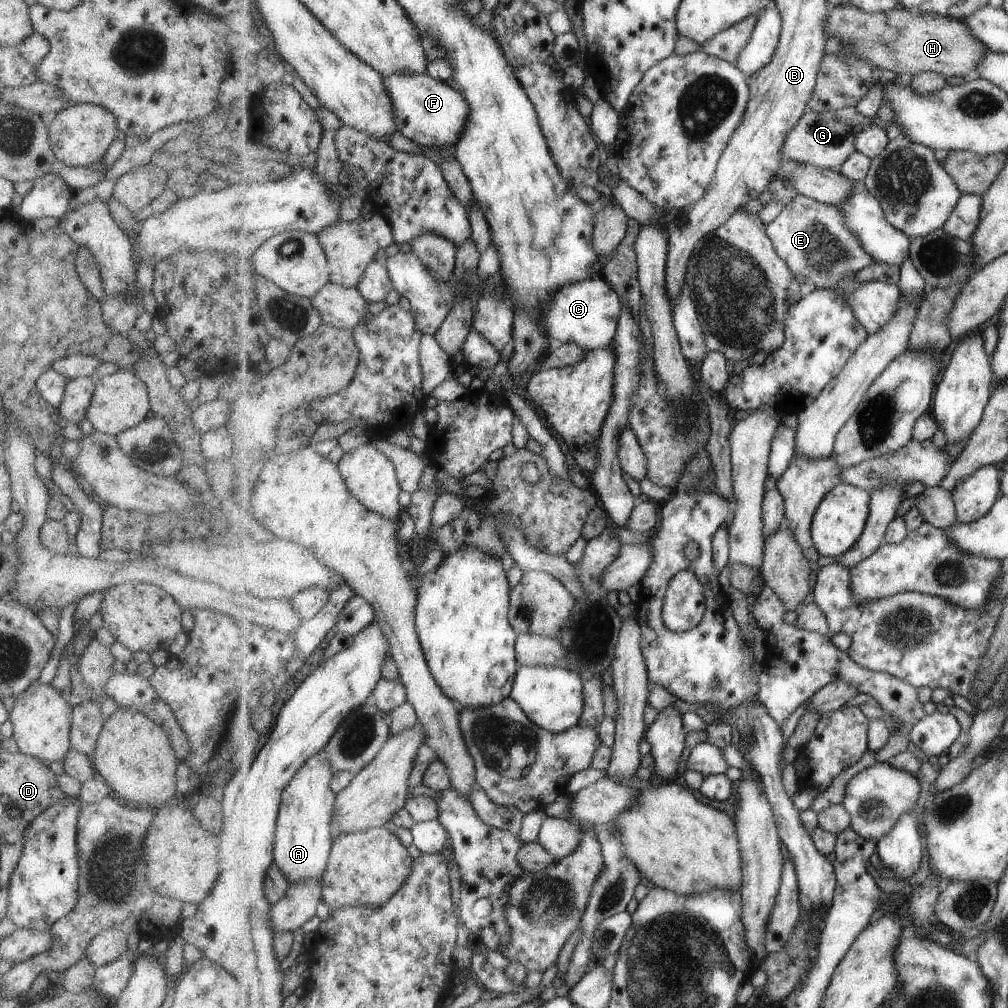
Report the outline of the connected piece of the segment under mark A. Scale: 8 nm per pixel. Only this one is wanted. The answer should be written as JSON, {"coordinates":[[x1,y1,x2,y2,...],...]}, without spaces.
{"coordinates":[[323,749,311,756,283,791,274,860,290,884,307,879,321,881,330,862,330,852,334,845,332,824,337,796,332,788,332,780,336,772,331,766,327,751]]}

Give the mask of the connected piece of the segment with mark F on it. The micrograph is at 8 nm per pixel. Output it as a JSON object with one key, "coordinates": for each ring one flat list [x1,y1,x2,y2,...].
{"coordinates":[[397,73,385,77,384,84,391,95,396,108,396,127,398,131,419,146,428,146,435,150,454,146,463,136,469,115,470,104,463,93,448,86,445,81,427,74]]}

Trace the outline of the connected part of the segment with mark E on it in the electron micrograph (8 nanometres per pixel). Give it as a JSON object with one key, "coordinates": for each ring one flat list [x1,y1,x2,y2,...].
{"coordinates":[[797,195,767,226,767,234,774,242,775,248,783,260,787,261,791,270,801,280,804,295,817,289,830,289,839,281,851,274,855,275,869,266,875,258,863,246,859,235,856,235,846,223,844,212,837,205,828,205,807,195]]}

